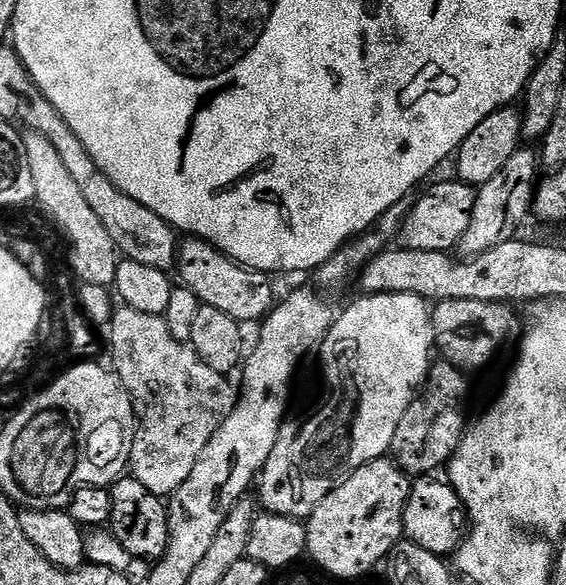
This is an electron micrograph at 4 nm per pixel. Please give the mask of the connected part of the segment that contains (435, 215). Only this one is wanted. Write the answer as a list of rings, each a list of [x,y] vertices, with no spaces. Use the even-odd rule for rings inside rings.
[[[458,178],[450,179],[433,185],[415,205],[408,207],[407,217],[399,228],[398,247],[446,253],[458,249],[465,230],[469,230],[469,218],[473,218],[476,189]]]

